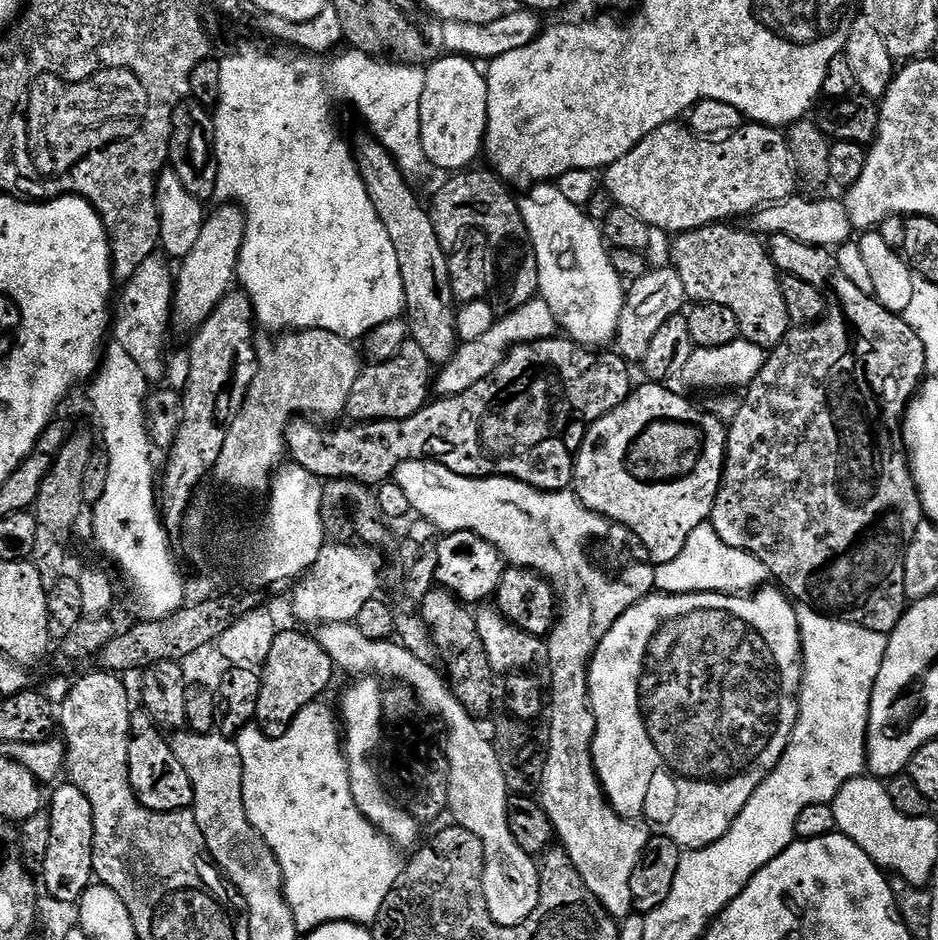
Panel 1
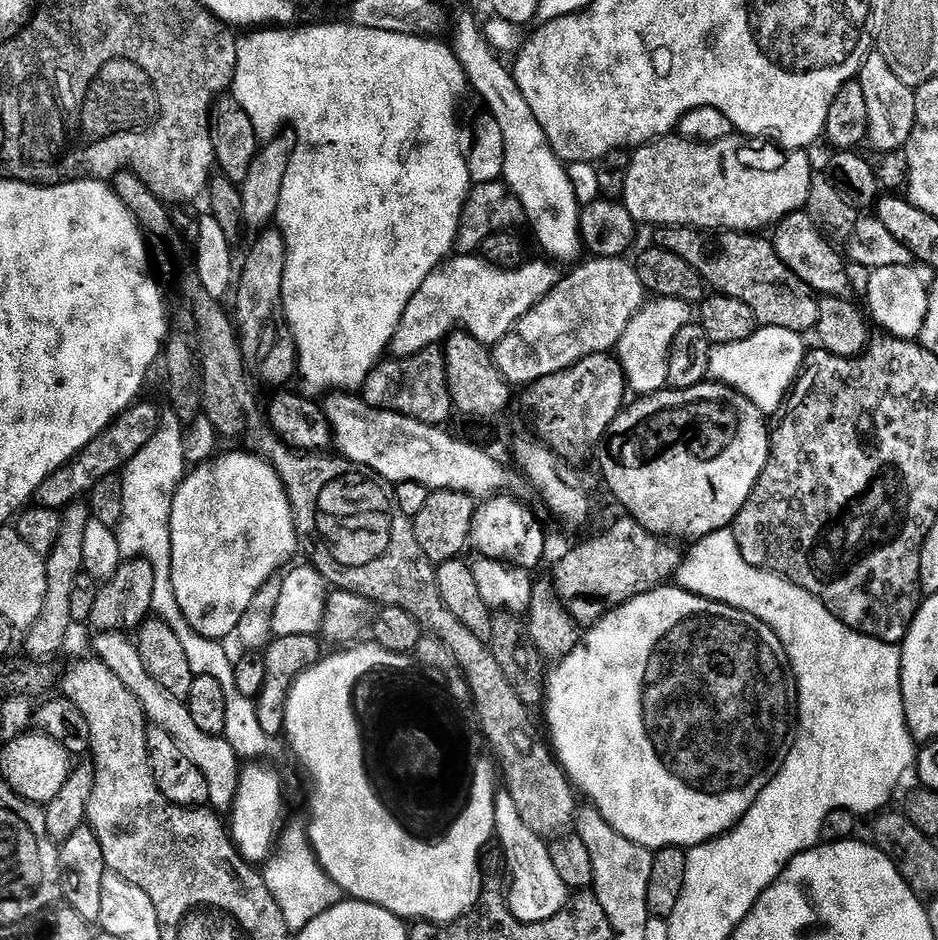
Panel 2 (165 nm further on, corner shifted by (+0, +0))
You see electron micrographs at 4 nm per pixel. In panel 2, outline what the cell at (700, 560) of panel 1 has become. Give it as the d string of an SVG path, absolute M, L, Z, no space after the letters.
M731 531L712 532L708 536L701 536L699 540L691 545L691 548L692 553L685 560L683 557L682 563L675 573L675 583L687 592L700 596L703 600L715 600L718 604L728 605L729 609L736 611L737 608L738 611L745 612L746 615L753 616L756 620L761 620L780 639L780 644L784 647L785 652L783 652L783 655L786 660L786 655L788 655L788 660L792 663L792 672L796 675L794 700L795 703L796 700L800 703L800 729L796 732L796 741L793 742L792 749L789 750L788 757L785 758L784 765L780 768L780 773L757 794L756 800L754 796L754 799L749 803L748 813L734 827L729 828L723 836L718 836L714 840L707 840L705 844L698 844L695 848L687 849L685 876L760 876L760 885L767 888L794 857L806 850L815 848L817 844L821 843L820 831L824 828L824 819L831 812L836 812L841 808L844 812L857 812L860 816L869 815L868 817L879 813L885 807L883 804L887 802L892 787L903 778L904 771L907 768L909 771L913 767L918 748L908 730L908 725L904 722L904 703L900 697L900 648L895 644L886 644L884 641L876 639L875 636L863 636L856 629L848 628L821 600L814 598L814 594L802 590L802 586L794 586L794 582L790 582L784 576L779 576L777 572L769 572L767 568L750 566L742 558L742 554L736 545L736 538Z

